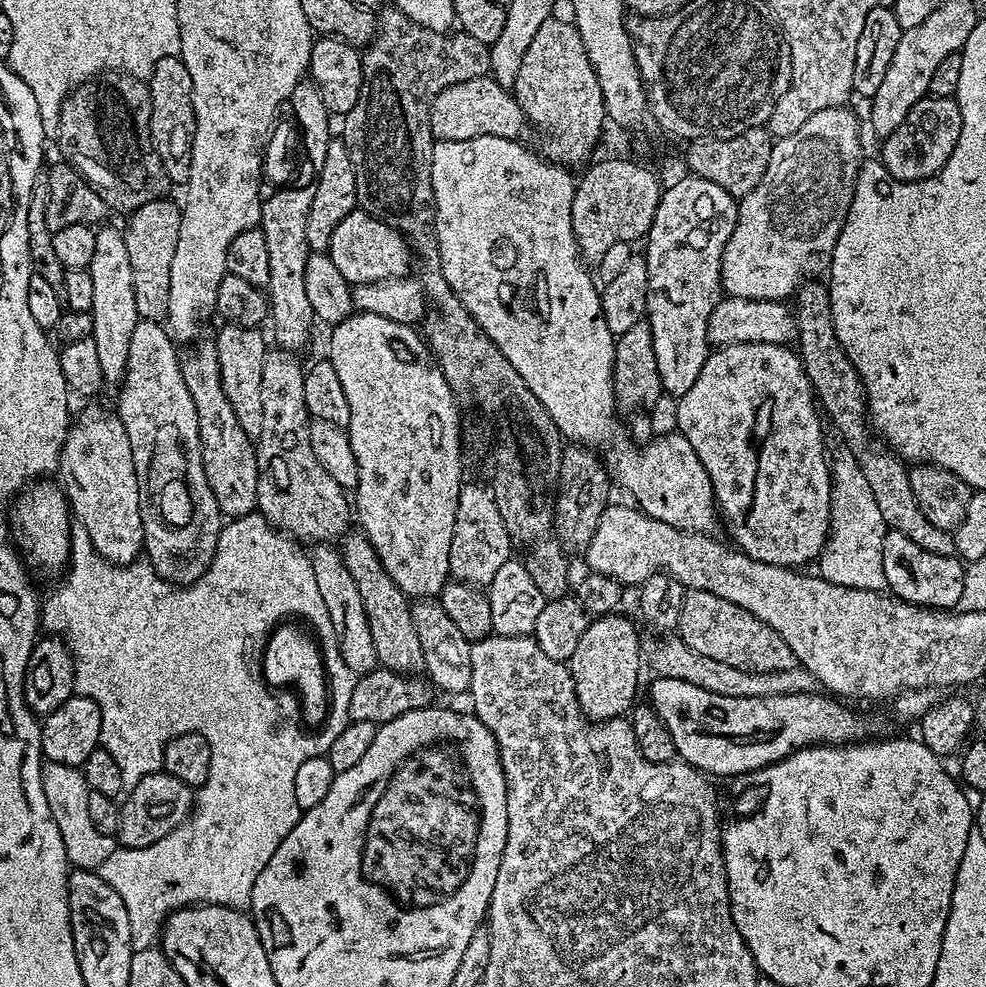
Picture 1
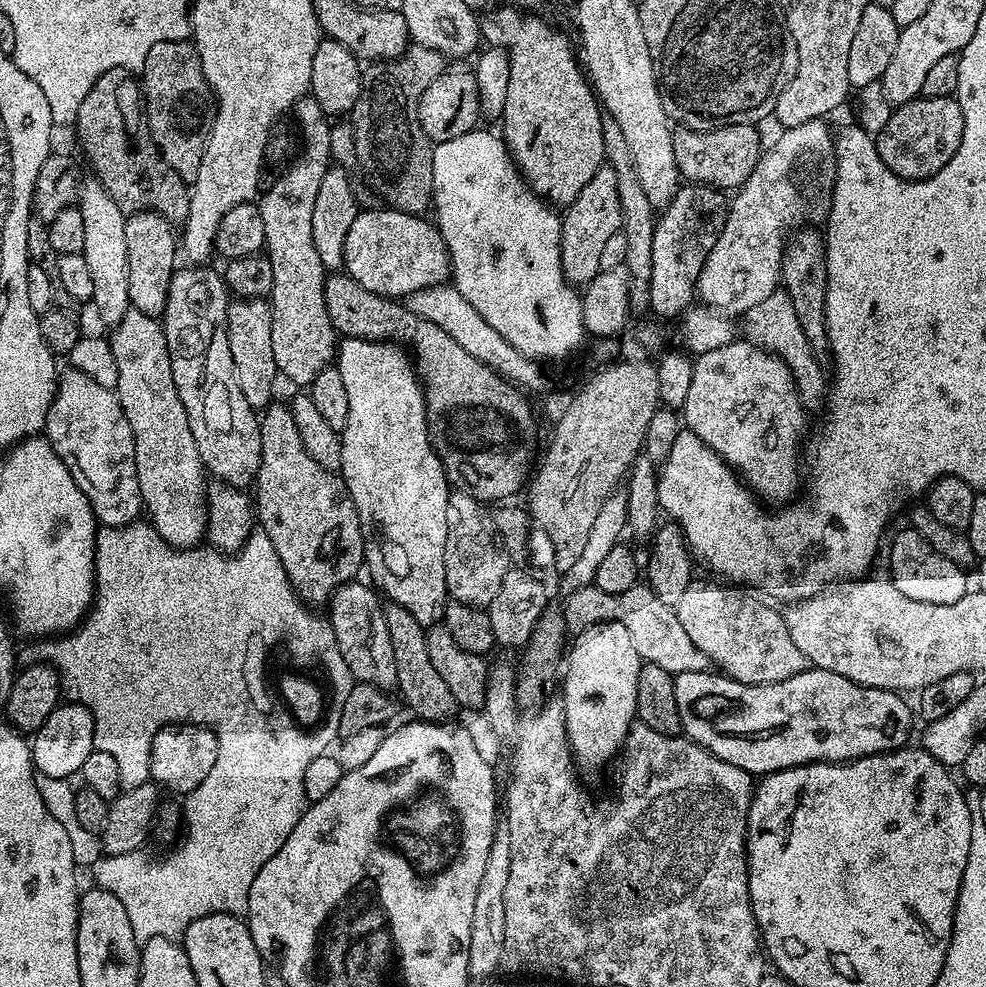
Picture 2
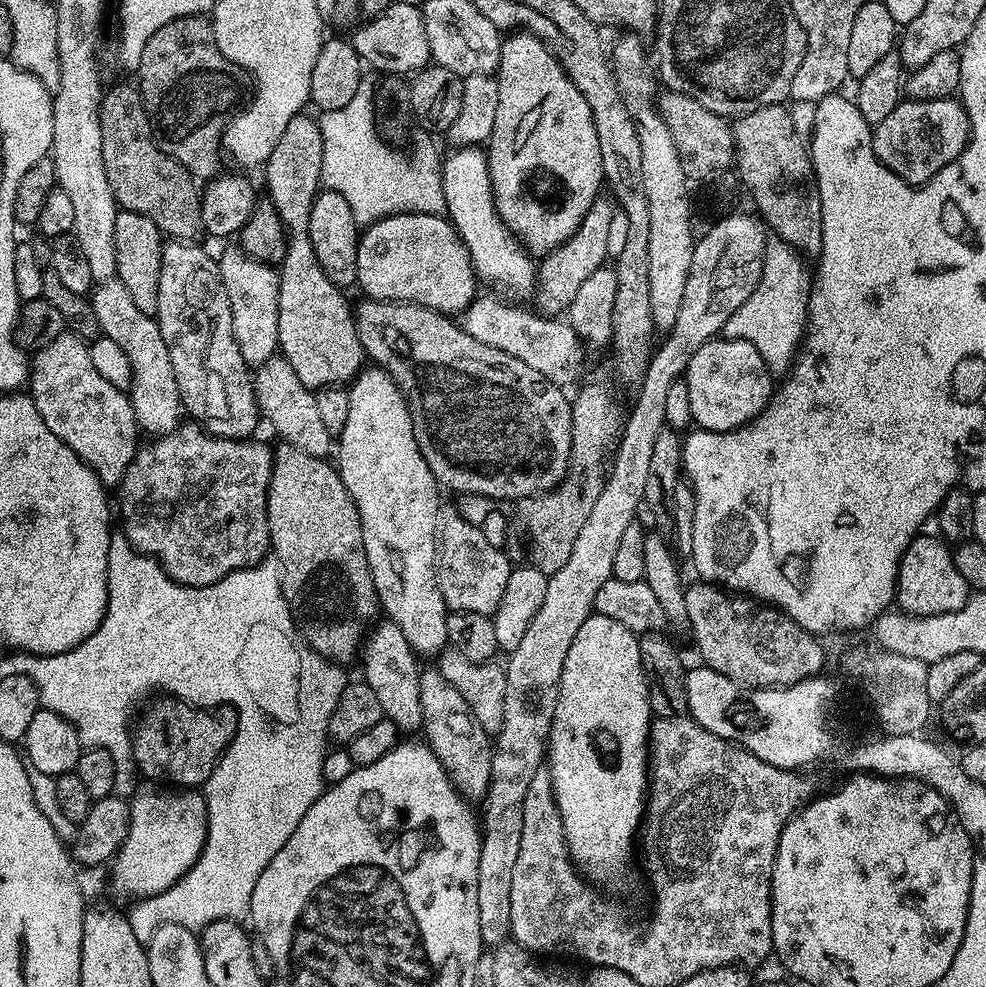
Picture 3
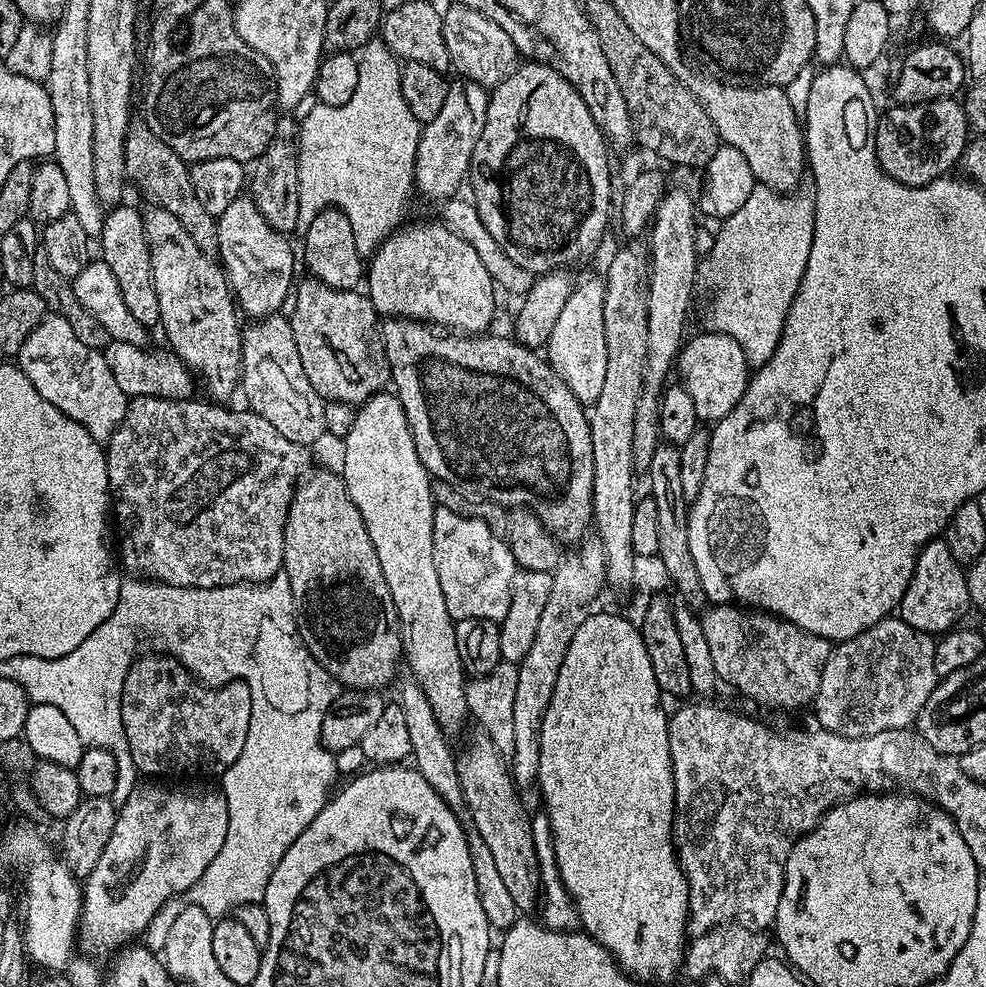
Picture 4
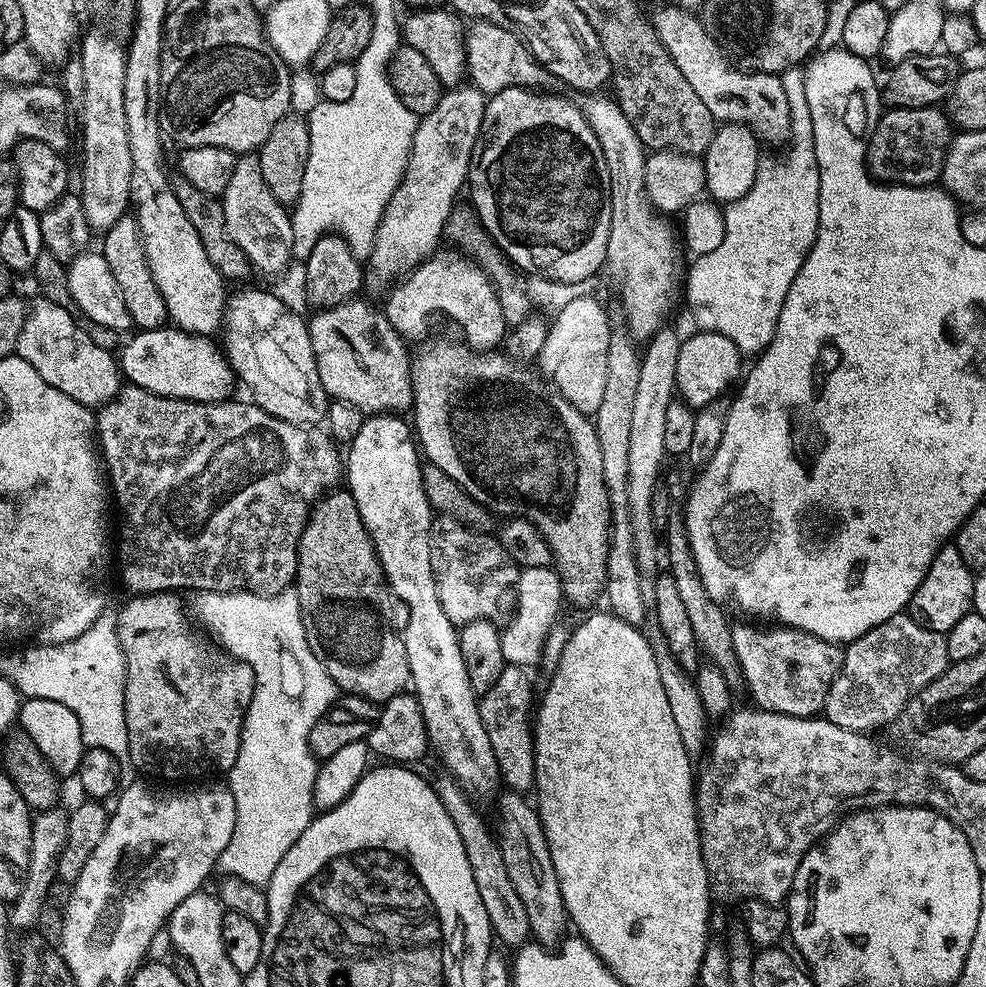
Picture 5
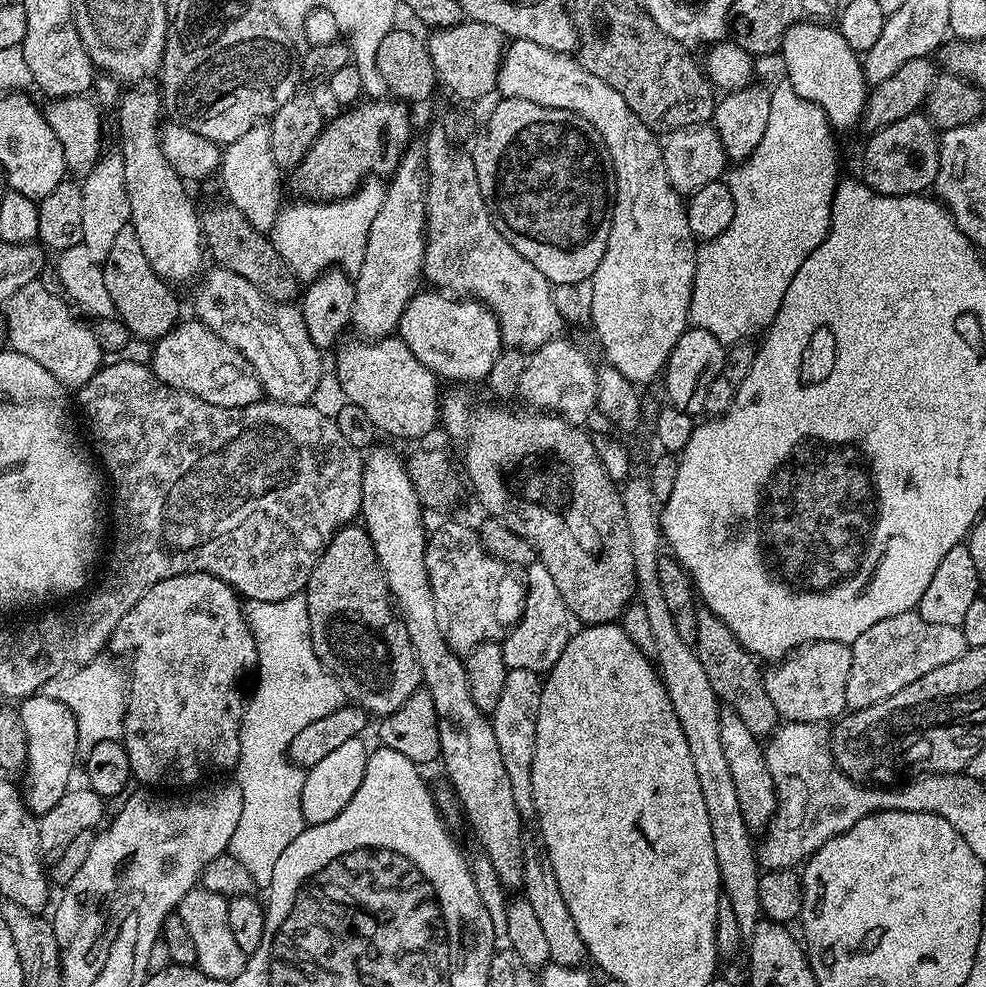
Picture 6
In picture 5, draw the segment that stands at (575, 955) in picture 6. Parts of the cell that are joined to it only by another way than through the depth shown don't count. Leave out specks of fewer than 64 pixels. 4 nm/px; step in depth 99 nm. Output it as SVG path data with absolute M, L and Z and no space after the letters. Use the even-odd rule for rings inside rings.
M508 790L503 794L504 797L499 797L500 830L498 828L502 859L506 862L506 870L510 874L510 883L514 885L514 891L517 892L518 898L522 898L522 906L526 906L526 915L530 918L532 931L531 939L552 950L569 935L570 921L562 898L558 874L550 858L548 839L535 807L529 801L527 804L524 801L527 799L519 792Z

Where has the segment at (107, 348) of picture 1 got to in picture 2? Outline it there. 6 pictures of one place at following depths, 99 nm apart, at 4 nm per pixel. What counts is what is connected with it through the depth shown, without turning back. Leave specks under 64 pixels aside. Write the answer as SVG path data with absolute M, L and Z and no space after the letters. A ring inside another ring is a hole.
M95 178L81 183L78 193L78 207L82 214L82 223L86 229L84 257L94 281L94 294L91 303L96 304L96 312L108 323L115 326L129 310L128 303L128 267L126 266L126 214L110 198L110 194Z

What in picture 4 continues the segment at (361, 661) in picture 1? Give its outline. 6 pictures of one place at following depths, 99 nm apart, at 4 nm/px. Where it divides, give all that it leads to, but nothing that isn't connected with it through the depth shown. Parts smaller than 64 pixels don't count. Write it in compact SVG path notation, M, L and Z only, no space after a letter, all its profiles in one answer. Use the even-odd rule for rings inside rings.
M408 682L400 692L398 703L402 714L406 714L406 726L410 729L411 759L414 761L416 771L422 774L422 778L426 778L426 782L430 782L430 786L434 786L438 798L442 798L442 802L446 802L446 806L450 806L452 812L463 813L465 811L464 795L462 786L458 782L454 748L448 745L449 737L438 726L426 694L420 689L419 684Z

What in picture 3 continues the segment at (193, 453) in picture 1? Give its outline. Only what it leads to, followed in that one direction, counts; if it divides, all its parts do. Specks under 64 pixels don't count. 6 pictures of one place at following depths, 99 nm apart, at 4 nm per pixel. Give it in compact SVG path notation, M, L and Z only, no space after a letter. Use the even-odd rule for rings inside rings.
M115 278L97 283L90 293L90 299L101 333L118 342L132 367L130 399L137 429L141 433L149 432L149 437L155 438L179 428L182 423L180 391L178 382L174 382L174 366L170 362L170 350L166 350L166 338L162 338L162 330L155 319L142 314L142 310L134 306L126 286Z

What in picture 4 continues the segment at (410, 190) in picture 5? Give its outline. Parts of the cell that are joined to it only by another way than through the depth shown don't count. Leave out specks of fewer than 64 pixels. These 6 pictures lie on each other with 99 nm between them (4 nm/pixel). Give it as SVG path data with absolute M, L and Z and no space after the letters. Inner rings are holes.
M463 78L453 79L448 86L446 102L442 102L442 110L428 124L423 125L416 151L416 183L415 191L420 192L428 200L443 202L453 199L460 188L460 183L465 183L472 167L474 146L478 146L478 138L482 138L482 126L486 126L486 110L488 109L489 89L483 88L478 82Z

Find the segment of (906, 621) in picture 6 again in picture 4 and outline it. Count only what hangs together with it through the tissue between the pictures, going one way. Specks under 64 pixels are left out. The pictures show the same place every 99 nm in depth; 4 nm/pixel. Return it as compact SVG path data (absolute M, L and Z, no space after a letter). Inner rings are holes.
M899 618L880 620L862 634L837 643L822 670L822 686L814 701L816 720L825 732L850 738L912 728L926 698L936 689L936 640Z

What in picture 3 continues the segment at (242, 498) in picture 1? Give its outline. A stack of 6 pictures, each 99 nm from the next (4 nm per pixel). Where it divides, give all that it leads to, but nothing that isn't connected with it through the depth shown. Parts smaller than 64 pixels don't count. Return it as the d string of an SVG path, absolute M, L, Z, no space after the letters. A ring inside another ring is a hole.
M169 239L162 250L162 274L158 276L158 310L154 317L166 338L166 350L170 350L170 362L174 366L174 382L178 382L180 403L193 421L218 438L243 440L251 437L258 420L258 405L254 376L250 366L238 350L234 338L234 326L230 318L230 302L220 277L217 261L212 260L196 246L188 242Z

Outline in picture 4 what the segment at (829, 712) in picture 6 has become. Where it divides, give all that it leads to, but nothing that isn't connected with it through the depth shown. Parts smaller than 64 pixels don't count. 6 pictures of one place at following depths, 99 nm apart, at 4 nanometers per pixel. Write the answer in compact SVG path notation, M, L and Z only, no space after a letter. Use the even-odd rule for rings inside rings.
M720 602L712 609L709 610L708 616L703 617L703 623L705 628L706 640L710 644L711 657L714 660L714 666L716 667L716 675L721 681L724 680L728 684L736 683L736 688L744 696L749 696L752 700L757 700L760 704L765 704L768 708L800 708L803 704L811 705L815 701L818 694L818 686L822 686L822 670L826 666L826 662L830 658L832 649L834 647L833 641L827 640L825 636L819 636L813 632L807 632L797 626L797 624L791 624L790 621L784 620L780 616L773 616L763 610L745 610L743 607L737 606L732 602Z

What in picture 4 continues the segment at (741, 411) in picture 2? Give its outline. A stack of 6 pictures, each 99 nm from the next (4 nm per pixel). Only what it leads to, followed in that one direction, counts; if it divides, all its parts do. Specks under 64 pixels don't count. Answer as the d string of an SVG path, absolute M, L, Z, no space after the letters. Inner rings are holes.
M704 330L701 336L690 340L680 350L678 380L684 385L686 394L690 394L690 399L694 401L698 418L702 422L715 422L730 414L734 406L738 406L750 379L748 359L742 346L738 346L734 338L721 332Z

